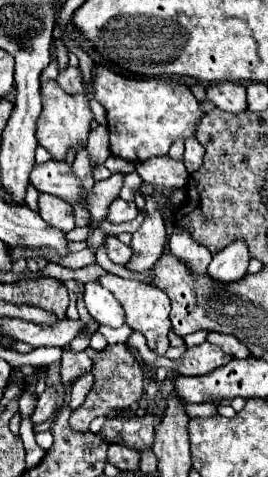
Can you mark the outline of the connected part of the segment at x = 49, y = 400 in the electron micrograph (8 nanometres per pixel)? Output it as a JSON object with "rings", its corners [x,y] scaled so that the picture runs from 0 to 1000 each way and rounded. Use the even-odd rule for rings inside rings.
{"rings":[[[172,813],[164,826],[149,826],[142,834],[142,851],[119,868],[119,889],[157,889],[164,881],[179,881],[187,868],[201,864],[201,847],[209,847],[209,813]]]}

